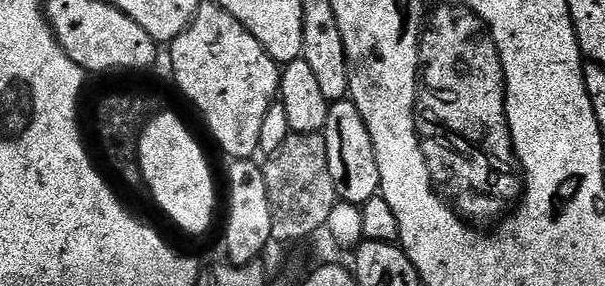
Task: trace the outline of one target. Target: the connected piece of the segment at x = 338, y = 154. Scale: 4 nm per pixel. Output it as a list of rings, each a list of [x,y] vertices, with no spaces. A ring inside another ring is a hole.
[[[346,98],[330,103],[323,135],[327,142],[327,166],[331,166],[331,178],[335,181],[338,197],[346,204],[360,206],[378,195],[381,179],[379,162],[375,162],[375,146],[371,146],[367,122],[363,122],[363,114],[359,114],[352,100]]]

